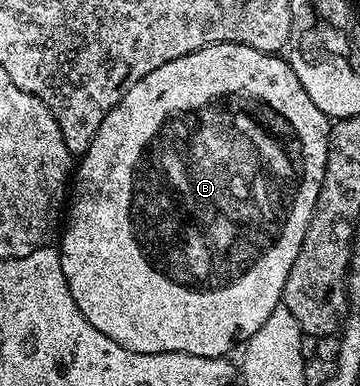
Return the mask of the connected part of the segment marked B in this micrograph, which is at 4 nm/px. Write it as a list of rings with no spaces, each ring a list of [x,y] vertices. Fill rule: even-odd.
[[[210,44],[184,58],[164,62],[164,66],[140,78],[140,82],[136,82],[136,86],[132,86],[106,115],[104,122],[100,122],[100,130],[96,130],[92,142],[81,153],[82,165],[76,168],[78,197],[69,201],[68,215],[61,229],[60,251],[68,290],[80,314],[84,314],[100,334],[108,334],[112,342],[136,354],[187,352],[197,356],[229,357],[234,344],[245,345],[252,334],[268,322],[268,314],[282,304],[288,270],[292,270],[292,262],[296,262],[296,254],[300,254],[304,230],[308,230],[324,182],[331,123],[331,117],[326,116],[324,110],[308,98],[308,90],[300,86],[300,78],[296,78],[289,59],[273,52],[252,50],[252,46]]]

